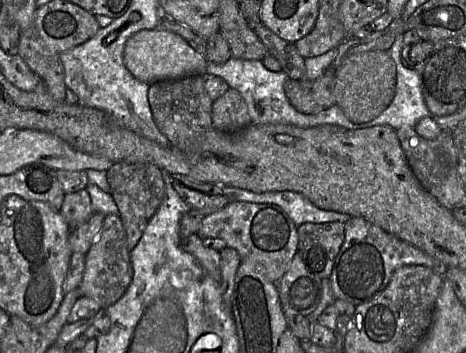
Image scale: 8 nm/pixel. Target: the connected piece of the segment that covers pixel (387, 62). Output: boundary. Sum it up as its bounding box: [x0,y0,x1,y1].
[335,51,396,124]

